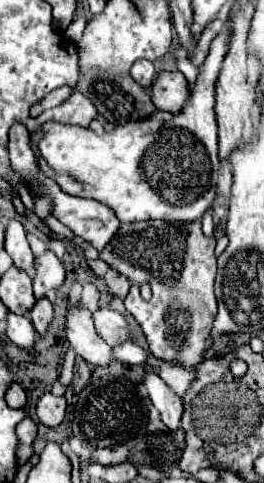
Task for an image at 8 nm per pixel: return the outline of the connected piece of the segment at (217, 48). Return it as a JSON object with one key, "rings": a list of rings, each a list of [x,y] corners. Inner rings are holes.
{"rings":[[[224,29],[210,47],[210,53],[200,67],[200,75],[196,83],[190,87],[192,97],[186,101],[182,113],[166,113],[154,111],[152,117],[144,121],[132,121],[120,125],[104,135],[96,135],[92,129],[76,127],[76,125],[62,125],[62,123],[46,123],[40,131],[32,133],[32,149],[38,157],[38,163],[44,173],[52,171],[50,177],[60,177],[62,173],[70,175],[72,179],[60,187],[66,193],[96,199],[108,205],[120,221],[146,221],[146,219],[164,219],[164,221],[180,221],[192,223],[202,219],[202,215],[212,207],[216,197],[216,181],[218,181],[218,135],[216,135],[216,119],[214,119],[214,85],[220,73],[222,59],[228,51],[228,35],[230,31]]]}

